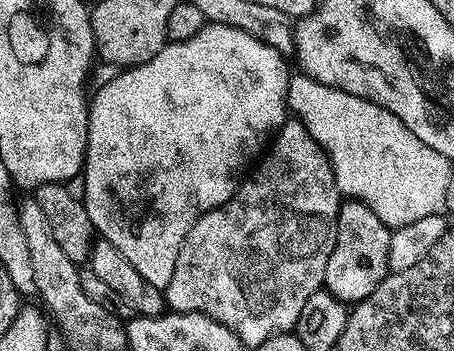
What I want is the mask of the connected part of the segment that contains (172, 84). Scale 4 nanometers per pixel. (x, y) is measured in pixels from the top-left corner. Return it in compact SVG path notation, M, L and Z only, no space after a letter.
M208 23L198 33L194 33L194 37L190 37L184 43L165 42L164 47L154 57L150 57L150 61L140 63L137 67L121 70L109 83L104 83L97 89L93 99L91 96L86 107L88 147L84 150L84 166L82 168L82 180L84 179L82 202L95 234L103 242L114 245L114 249L134 267L149 286L163 289L170 285L170 277L174 277L174 261L178 257L178 249L182 245L186 233L190 233L192 226L203 215L218 209L226 201L230 201L230 197L238 186L238 180L253 166L257 156L269 146L270 140L284 126L290 71L284 68L280 59L282 57L279 52L242 33L241 30L217 23Z

